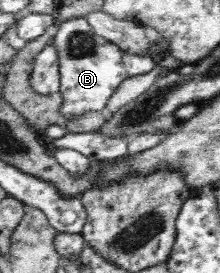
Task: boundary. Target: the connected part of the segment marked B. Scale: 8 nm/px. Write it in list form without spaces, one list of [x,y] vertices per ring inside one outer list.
[[[73,18],[59,23],[54,34],[55,44],[57,44],[57,54],[59,54],[60,89],[63,94],[63,114],[74,116],[87,110],[104,111],[107,100],[115,93],[115,90],[122,82],[125,82],[135,75],[145,75],[156,66],[155,55],[161,55],[163,51],[169,50],[169,40],[163,36],[159,41],[148,43],[148,48],[144,52],[129,52],[121,48],[119,44],[111,42],[101,35],[97,35],[93,27],[87,22],[86,18]]]

